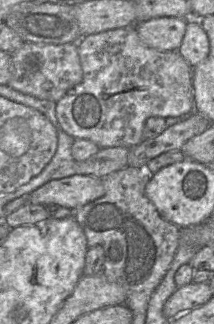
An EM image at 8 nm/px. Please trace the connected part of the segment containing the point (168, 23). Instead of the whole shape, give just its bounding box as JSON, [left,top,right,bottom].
[135,17,187,51]

